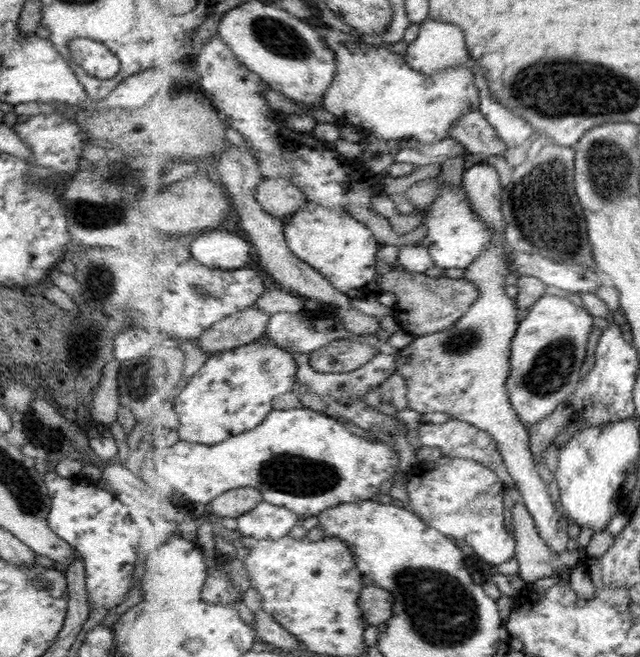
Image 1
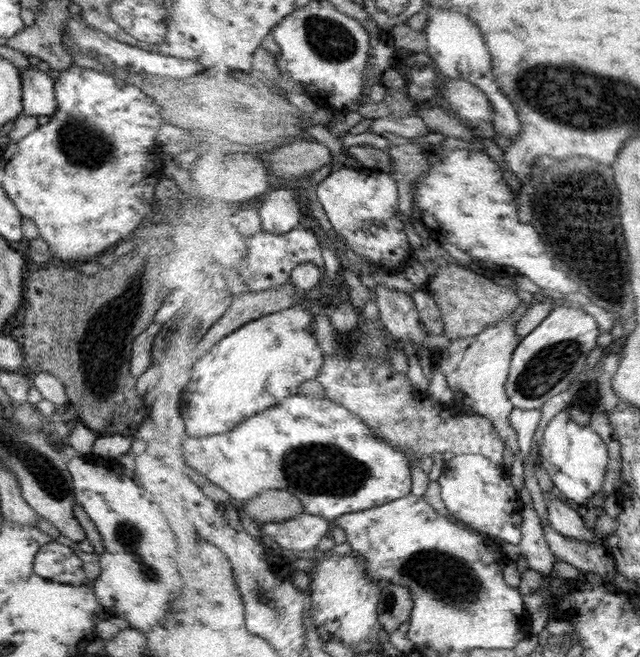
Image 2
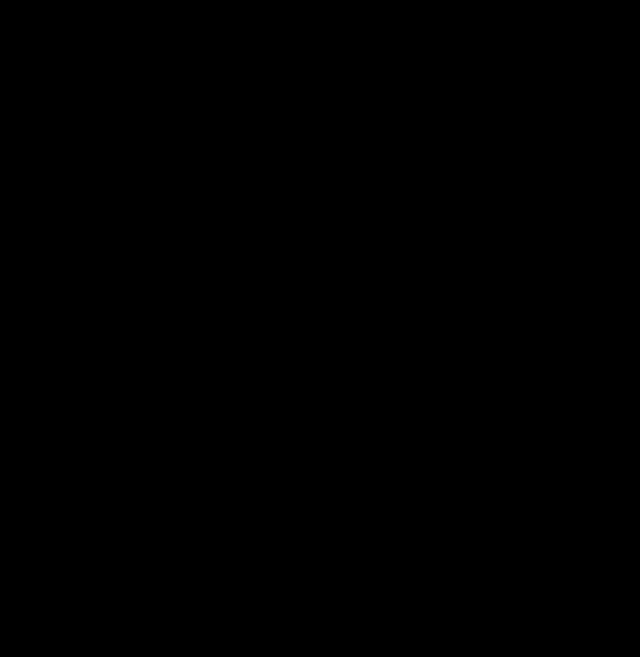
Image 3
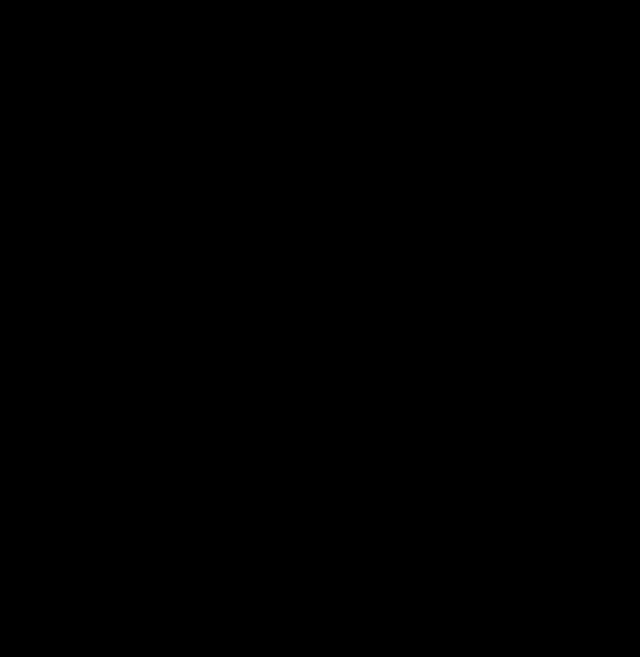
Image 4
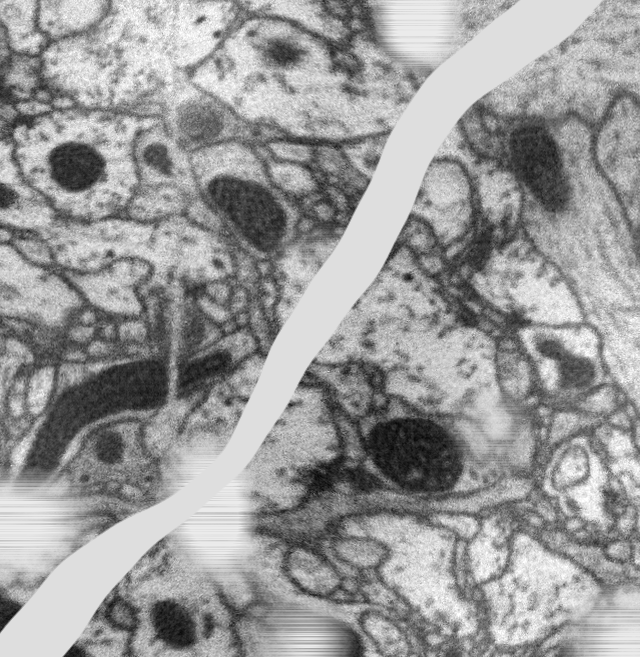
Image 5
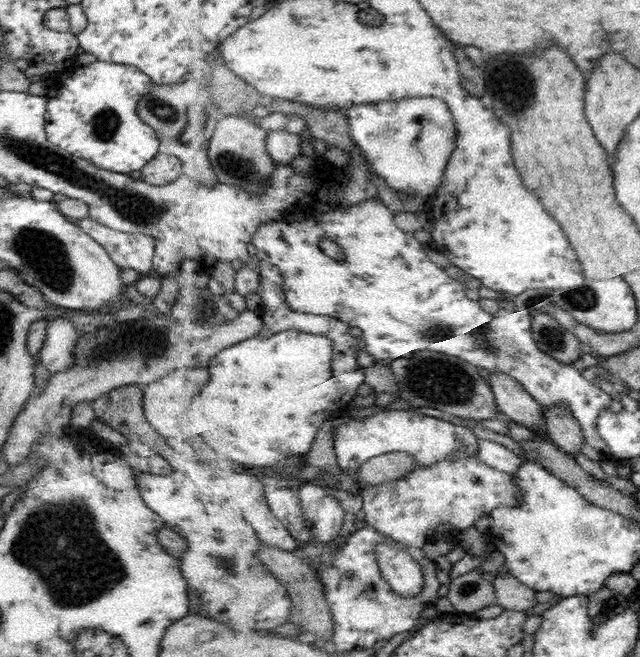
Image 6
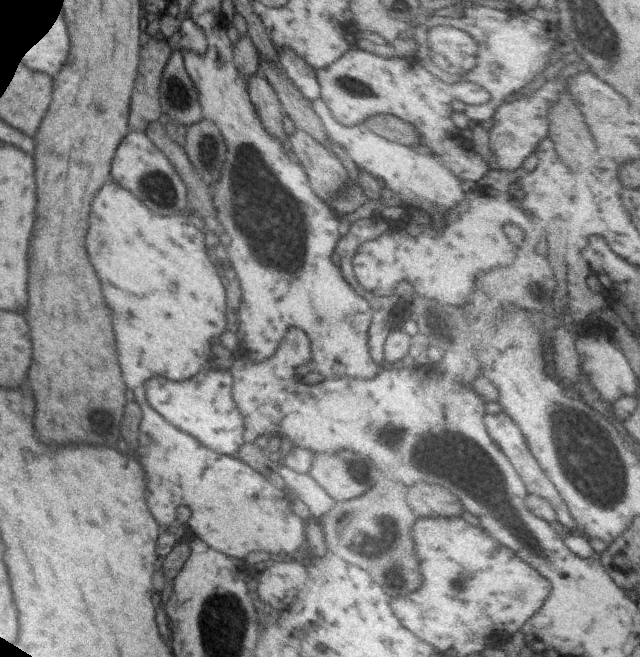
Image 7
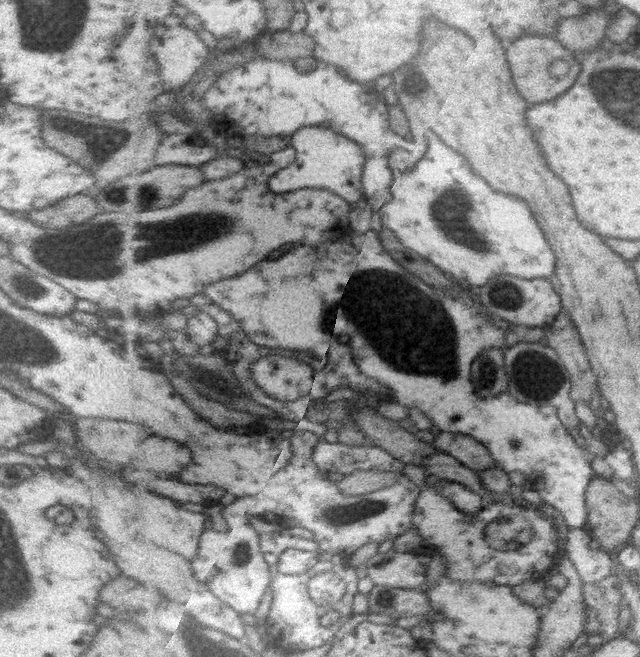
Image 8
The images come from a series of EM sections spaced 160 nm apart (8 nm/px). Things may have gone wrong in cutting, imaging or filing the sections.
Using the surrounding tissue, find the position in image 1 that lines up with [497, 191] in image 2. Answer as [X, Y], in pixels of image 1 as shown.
[466, 193]

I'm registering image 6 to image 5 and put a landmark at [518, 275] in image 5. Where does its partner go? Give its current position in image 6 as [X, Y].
[504, 235]

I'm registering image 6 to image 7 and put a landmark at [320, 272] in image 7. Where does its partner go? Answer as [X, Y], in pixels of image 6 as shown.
[367, 317]

